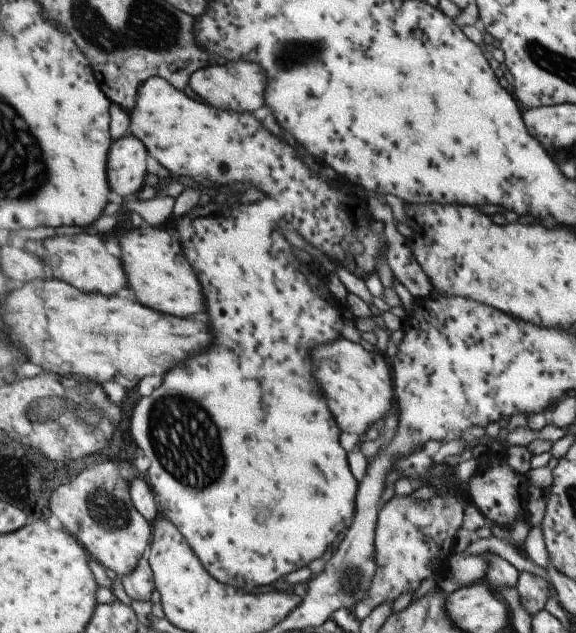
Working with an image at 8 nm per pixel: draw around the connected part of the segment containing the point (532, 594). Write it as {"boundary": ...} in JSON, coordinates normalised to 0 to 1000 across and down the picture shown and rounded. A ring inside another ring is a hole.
{"boundary":[[[899,904],[899,907],[894,929],[906,961],[922,973],[939,965],[950,946],[955,945],[955,921],[918,904]]]}

